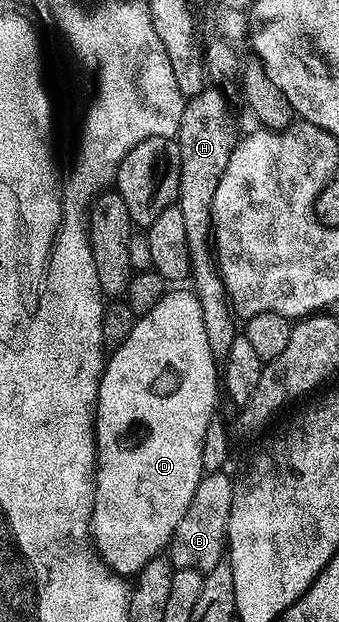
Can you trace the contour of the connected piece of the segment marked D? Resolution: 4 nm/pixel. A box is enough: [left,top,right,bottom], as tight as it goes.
[92,289,218,577]

